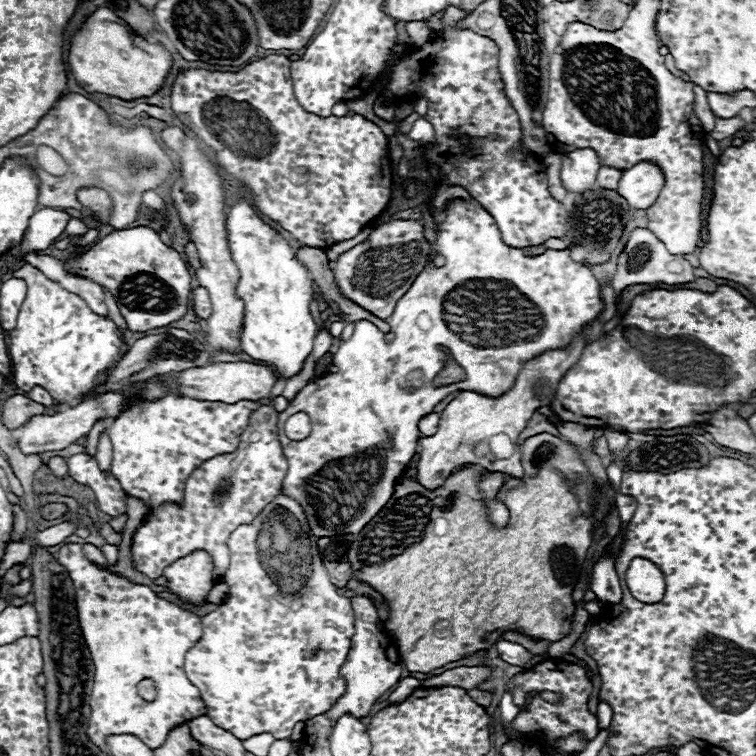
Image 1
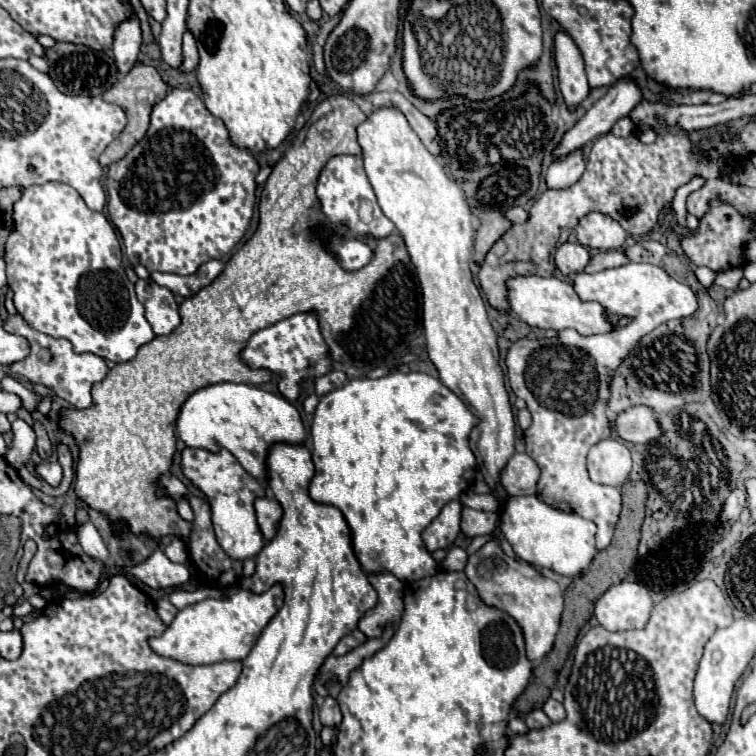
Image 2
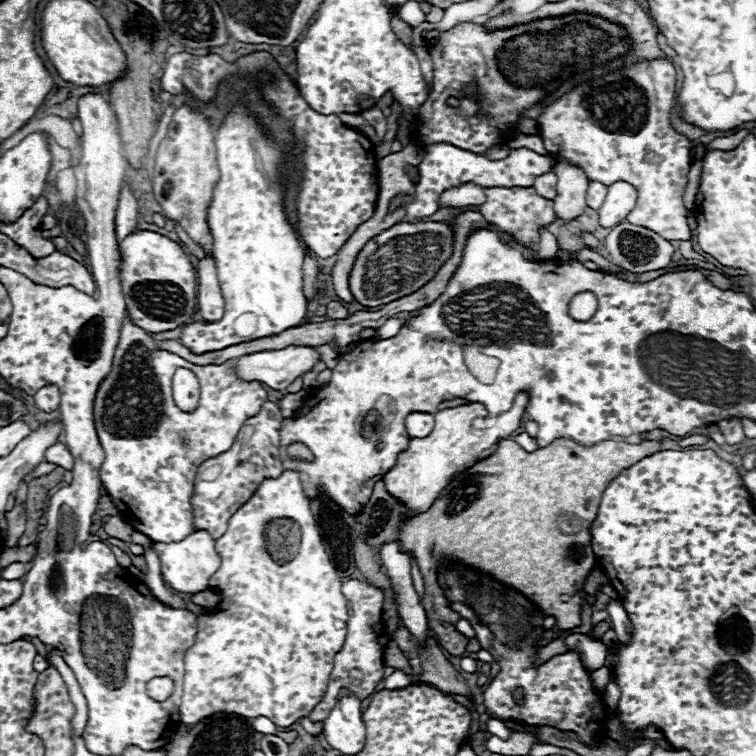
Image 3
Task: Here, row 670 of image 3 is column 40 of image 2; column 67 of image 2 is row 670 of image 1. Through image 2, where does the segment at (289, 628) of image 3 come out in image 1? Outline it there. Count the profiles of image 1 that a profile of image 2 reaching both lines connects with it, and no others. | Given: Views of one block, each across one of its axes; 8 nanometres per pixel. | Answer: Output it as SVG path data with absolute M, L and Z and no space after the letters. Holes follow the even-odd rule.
M278 494L270 504L264 506L264 510L250 524L240 524L230 534L228 546L230 546L230 566L222 574L222 582L228 584L228 598L214 612L202 616L202 638L186 652L184 672L186 672L188 680L200 690L200 696L202 696L206 710L208 710L206 716L222 730L234 734L240 740L246 740L246 738L260 734L260 732L270 732L276 740L290 738L290 732L296 722L306 722L306 720L310 720L310 716L330 710L332 704L338 700L338 696L342 696L342 692L346 690L346 684L340 678L340 668L346 662L346 654L350 650L352 636L354 636L354 610L350 606L350 600L346 596L340 596L338 588L330 582L328 570L326 570L326 566L320 558L320 552L318 552L318 546L316 546L316 536L312 534L312 530L308 526L304 508L294 498L290 498L286 494Z

